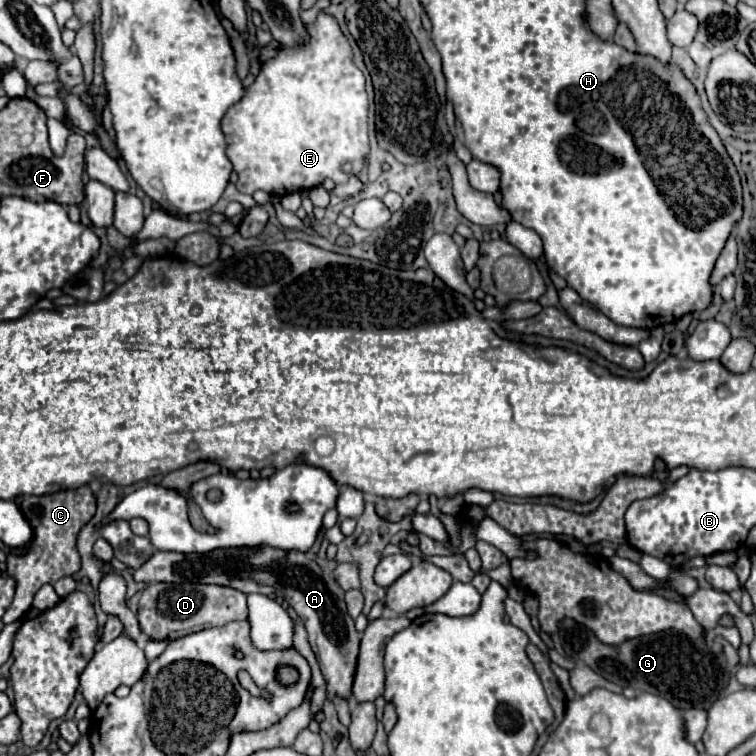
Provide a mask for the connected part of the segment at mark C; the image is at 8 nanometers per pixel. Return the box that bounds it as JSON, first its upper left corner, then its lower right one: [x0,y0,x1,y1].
[3,484,97,624]

